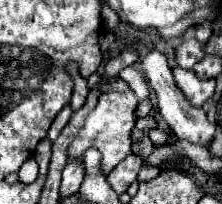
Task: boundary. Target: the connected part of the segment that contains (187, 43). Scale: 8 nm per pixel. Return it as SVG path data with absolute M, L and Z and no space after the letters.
M188 30L188 32L184 34L184 42L176 46L176 60L178 60L178 66L188 68L188 70L194 68L194 64L200 62L200 60L206 56L204 48L206 48L206 42L196 40L194 30Z

